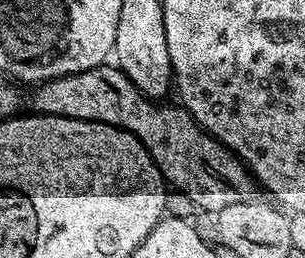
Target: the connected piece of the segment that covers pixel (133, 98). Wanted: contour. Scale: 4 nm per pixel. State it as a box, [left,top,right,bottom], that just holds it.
[31,64,252,212]

